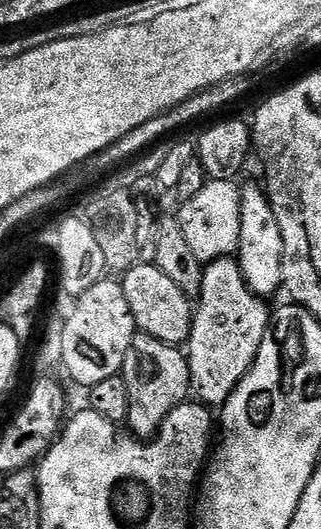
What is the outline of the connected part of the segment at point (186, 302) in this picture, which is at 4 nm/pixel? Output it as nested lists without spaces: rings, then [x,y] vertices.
[[[154,263],[150,265],[142,265],[141,267],[133,267],[128,273],[122,274],[121,284],[125,291],[125,299],[129,299],[129,311],[135,320],[135,328],[139,333],[148,333],[153,339],[161,339],[166,345],[173,345],[176,347],[182,346],[188,335],[191,334],[191,319],[193,316],[193,301],[192,298],[185,295],[185,291],[181,291],[181,287],[177,287],[177,283],[173,283],[173,279],[168,279],[165,274]]]

